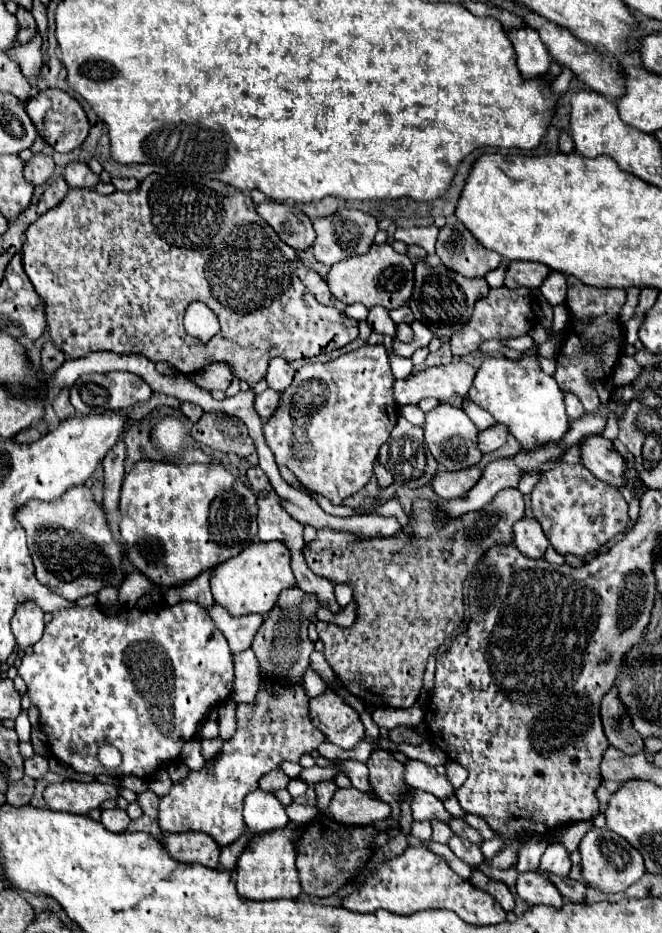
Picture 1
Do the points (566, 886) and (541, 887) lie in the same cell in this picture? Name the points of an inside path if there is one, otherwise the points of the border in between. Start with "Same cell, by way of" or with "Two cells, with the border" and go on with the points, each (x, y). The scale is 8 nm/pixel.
Two cells, with the border (545, 874), (554, 883), (562, 897), (565, 897), (566, 901)

